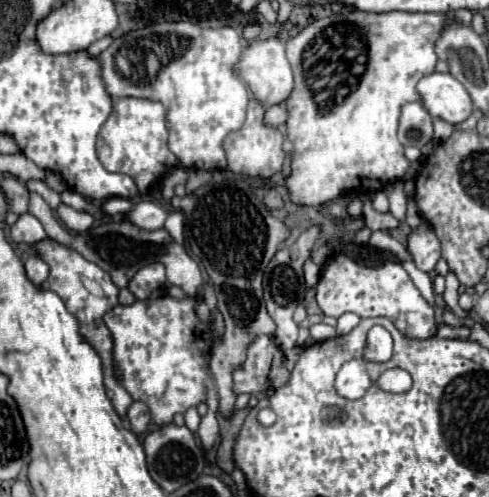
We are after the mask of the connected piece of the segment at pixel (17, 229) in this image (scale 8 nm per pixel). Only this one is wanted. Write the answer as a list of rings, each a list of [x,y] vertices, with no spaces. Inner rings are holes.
[[[23,213],[19,221],[11,227],[11,239],[29,239],[29,243],[37,243],[47,239],[47,233],[33,215]]]

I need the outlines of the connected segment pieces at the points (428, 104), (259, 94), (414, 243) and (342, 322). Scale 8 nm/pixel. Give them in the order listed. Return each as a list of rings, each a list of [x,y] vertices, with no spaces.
[[[431,73],[423,77],[417,83],[417,93],[431,117],[441,117],[451,125],[465,121],[473,111],[467,89],[449,73]]]
[[[277,39],[257,41],[251,47],[247,47],[243,51],[241,61],[235,65],[235,71],[241,75],[241,79],[249,85],[255,99],[259,99],[261,103],[279,105],[279,103],[287,101],[287,97],[293,91],[293,71],[291,71],[287,57],[285,57],[285,45]]]
[[[423,223],[421,227],[413,229],[407,239],[407,251],[411,253],[417,269],[431,273],[435,263],[441,259],[441,243],[431,225]]]
[[[345,313],[339,317],[339,323],[337,323],[337,335],[345,335],[349,333],[355,325],[359,323],[359,317],[355,313]]]

